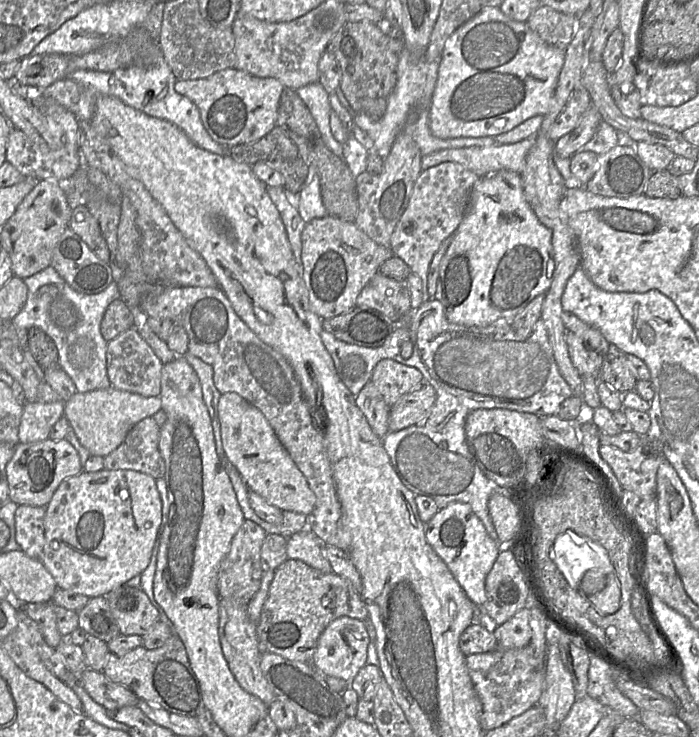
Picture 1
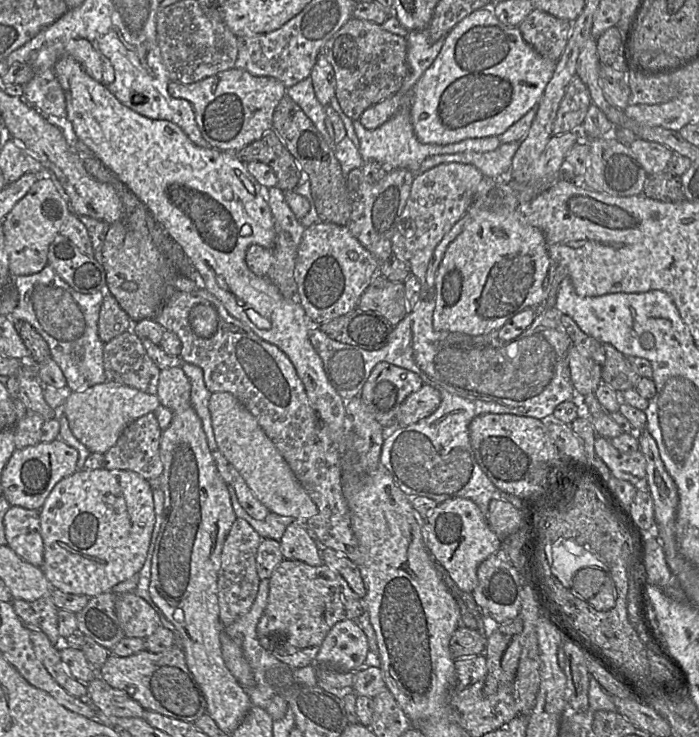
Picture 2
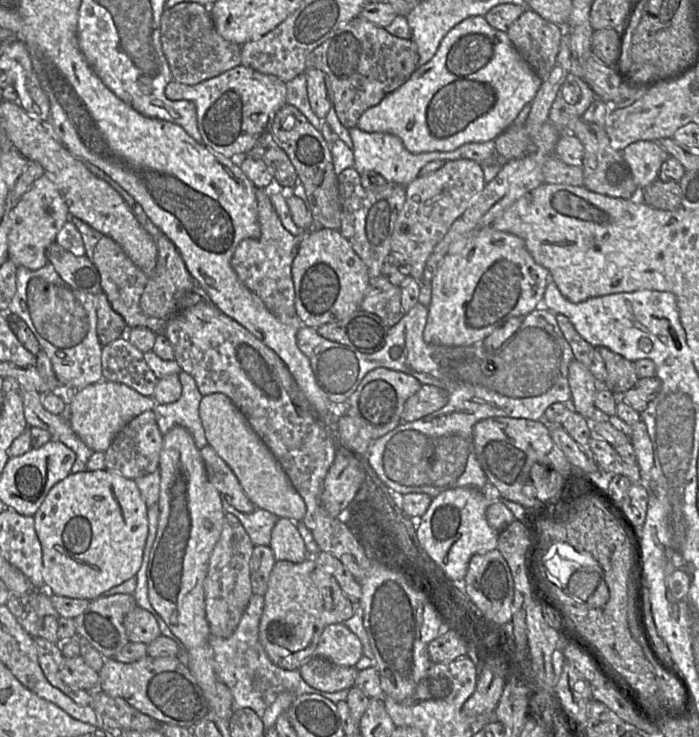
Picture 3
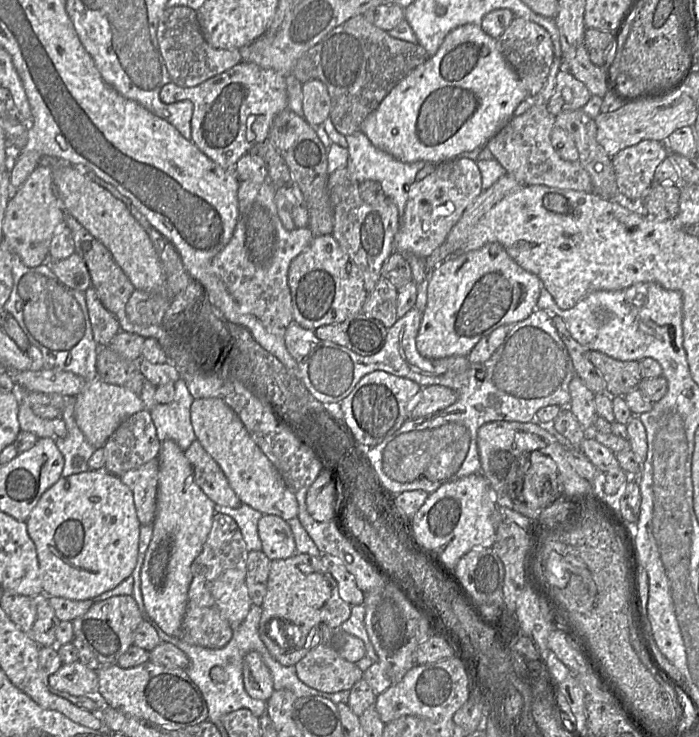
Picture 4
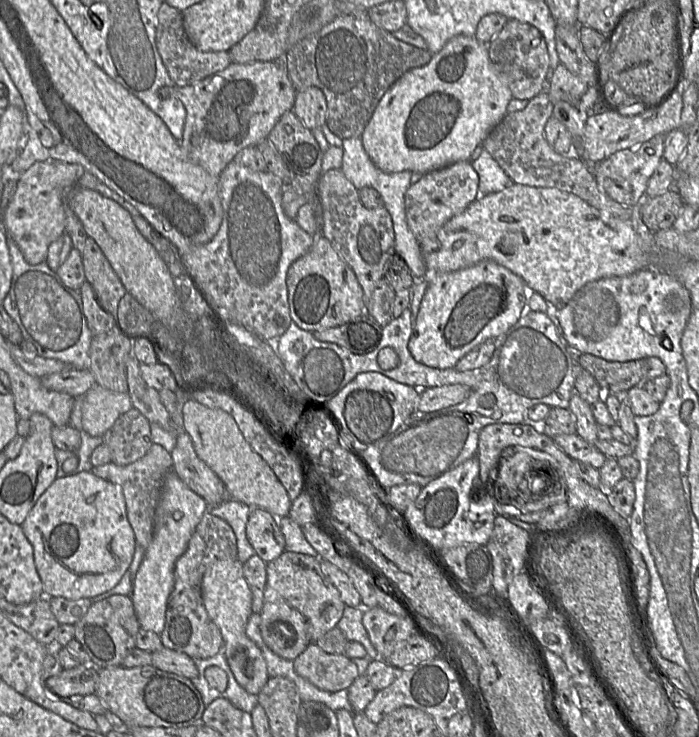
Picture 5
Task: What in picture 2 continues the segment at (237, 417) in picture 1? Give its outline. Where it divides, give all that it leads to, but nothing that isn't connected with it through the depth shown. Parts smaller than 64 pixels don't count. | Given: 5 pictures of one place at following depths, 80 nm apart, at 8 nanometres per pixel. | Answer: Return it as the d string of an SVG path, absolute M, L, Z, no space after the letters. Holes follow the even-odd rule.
M229 392L212 393L209 400L214 436L220 452L239 471L253 494L270 512L306 521L317 514L317 506L294 472L266 435L256 417Z

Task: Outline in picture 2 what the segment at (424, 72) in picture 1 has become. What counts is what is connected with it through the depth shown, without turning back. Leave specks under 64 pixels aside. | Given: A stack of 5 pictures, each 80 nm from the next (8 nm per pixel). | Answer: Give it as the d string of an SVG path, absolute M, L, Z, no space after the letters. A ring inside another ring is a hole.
M427 26L422 30L409 31L406 39L408 72L398 92L410 94L416 82L439 54L444 38L431 42ZM406 105L402 106L392 118L376 129L366 129L360 123L360 120L354 121L353 127L359 140L358 149L363 161L377 161L385 168L386 172L392 169L403 168L417 173L421 163L433 155L465 152L484 153L494 151L501 145L498 136L471 138L447 145L421 143L414 133L410 108Z

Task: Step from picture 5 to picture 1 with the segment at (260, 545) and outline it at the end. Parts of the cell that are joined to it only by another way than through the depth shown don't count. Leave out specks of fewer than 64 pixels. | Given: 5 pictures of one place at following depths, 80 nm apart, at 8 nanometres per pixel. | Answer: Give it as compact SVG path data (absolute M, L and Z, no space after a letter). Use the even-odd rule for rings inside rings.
M301 530L287 539L287 556L297 559L324 573L332 572L324 555L323 542L310 530Z

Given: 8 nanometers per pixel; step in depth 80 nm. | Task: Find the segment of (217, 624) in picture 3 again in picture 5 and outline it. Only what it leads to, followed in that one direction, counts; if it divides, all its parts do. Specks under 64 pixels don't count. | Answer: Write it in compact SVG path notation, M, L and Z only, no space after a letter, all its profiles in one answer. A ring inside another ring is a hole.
M206 511L197 525L186 551L177 560L174 587L169 596L165 626L159 635L163 647L183 652L192 659L207 659L223 651L224 640L219 627L210 619L202 598L205 572L217 561L238 559L237 537L223 519Z

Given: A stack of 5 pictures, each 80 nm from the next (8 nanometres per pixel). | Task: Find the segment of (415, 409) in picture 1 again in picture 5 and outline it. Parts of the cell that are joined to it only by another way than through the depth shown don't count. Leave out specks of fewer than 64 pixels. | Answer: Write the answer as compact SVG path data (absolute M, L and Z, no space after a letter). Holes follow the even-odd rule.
M462 384L437 386L420 390L419 412L436 412L459 404L470 395L470 388Z

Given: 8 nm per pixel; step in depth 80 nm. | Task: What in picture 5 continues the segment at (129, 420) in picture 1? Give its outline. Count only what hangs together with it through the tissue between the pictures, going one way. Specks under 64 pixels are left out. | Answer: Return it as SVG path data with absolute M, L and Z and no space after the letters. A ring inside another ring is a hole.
M95 384L84 395L83 428L91 436L105 436L115 421L134 408L128 393L118 393Z

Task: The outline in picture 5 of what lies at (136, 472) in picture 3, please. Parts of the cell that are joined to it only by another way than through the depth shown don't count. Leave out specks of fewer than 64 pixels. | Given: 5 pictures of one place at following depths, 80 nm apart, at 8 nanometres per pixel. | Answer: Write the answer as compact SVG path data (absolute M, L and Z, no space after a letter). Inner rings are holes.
M136 408L123 413L105 434L111 462L128 465L142 458L153 445L151 423Z

